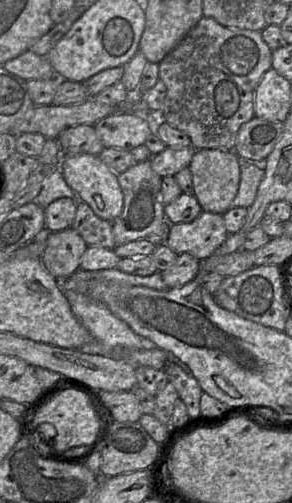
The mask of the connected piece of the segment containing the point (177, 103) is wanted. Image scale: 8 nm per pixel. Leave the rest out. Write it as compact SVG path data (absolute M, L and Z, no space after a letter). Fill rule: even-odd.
M203 16L159 63L159 79L166 86L166 96L157 118L187 134L195 149L234 151L240 127L255 117L257 86L271 68L272 50L263 40L261 31L225 27Z

